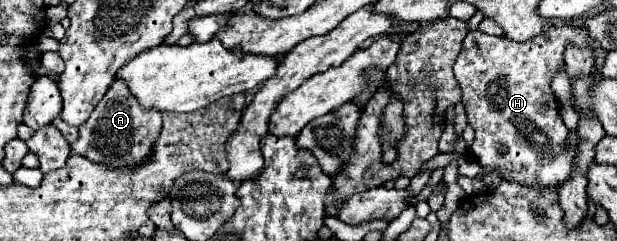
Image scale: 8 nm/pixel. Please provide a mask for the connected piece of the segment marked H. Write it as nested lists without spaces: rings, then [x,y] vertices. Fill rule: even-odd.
[[[571,25],[551,27],[523,43],[485,35],[479,29],[467,33],[453,69],[463,91],[461,101],[465,103],[469,125],[475,129],[475,141],[469,151],[483,167],[483,175],[497,171],[501,179],[527,187],[561,187],[569,181],[575,147],[567,147],[567,131],[551,91],[551,79],[563,67],[567,43],[587,47],[591,37],[583,27]]]

